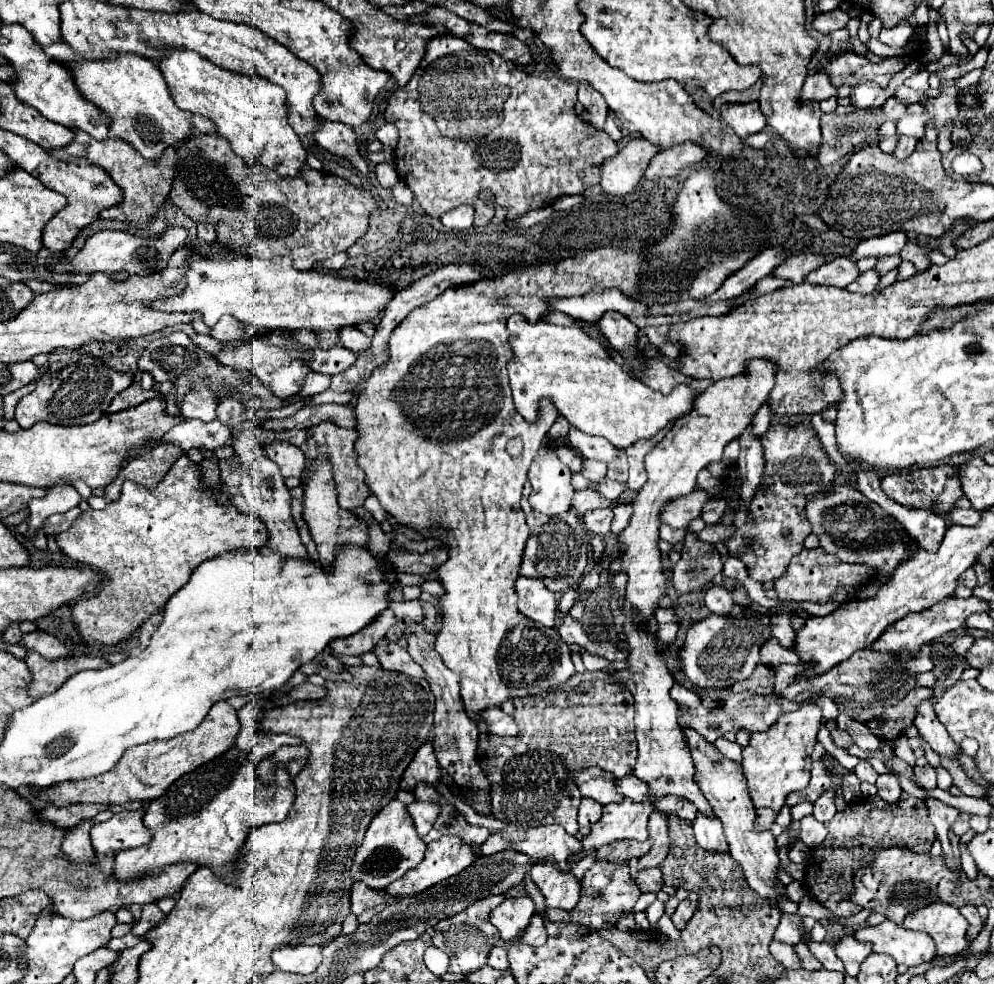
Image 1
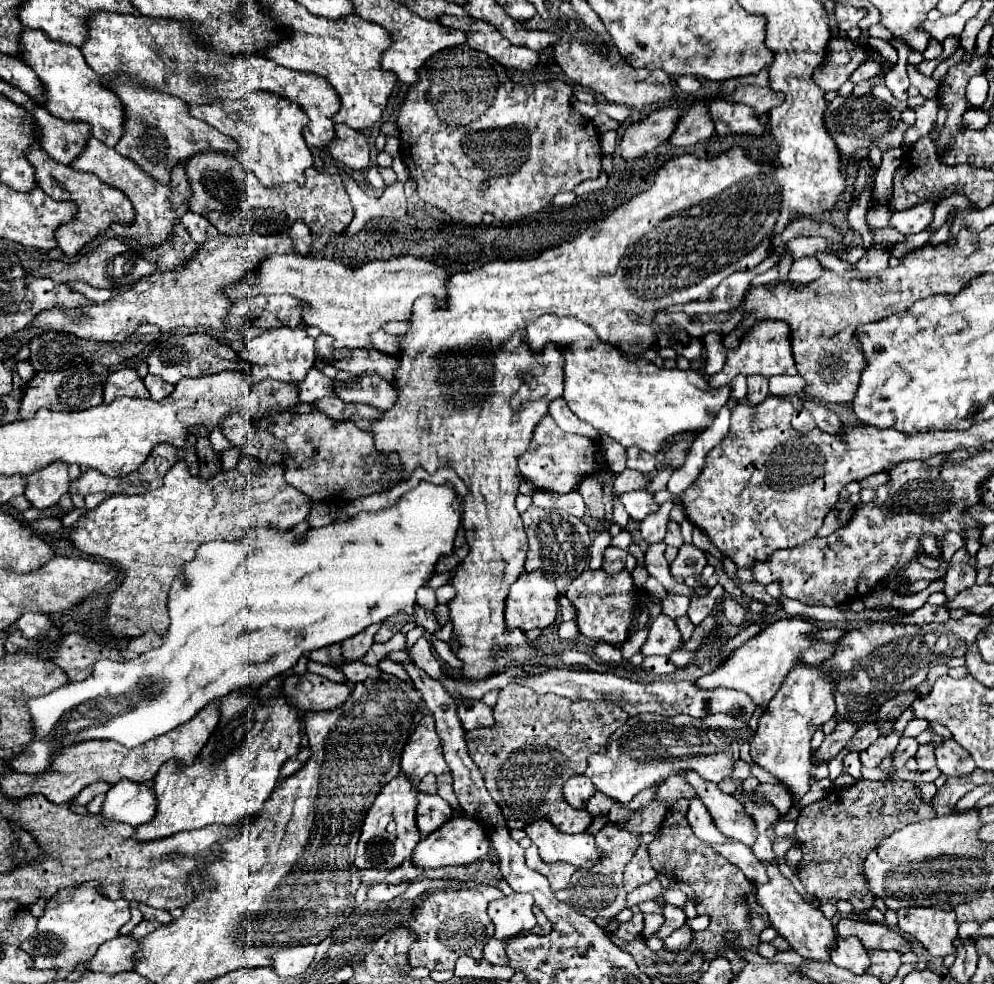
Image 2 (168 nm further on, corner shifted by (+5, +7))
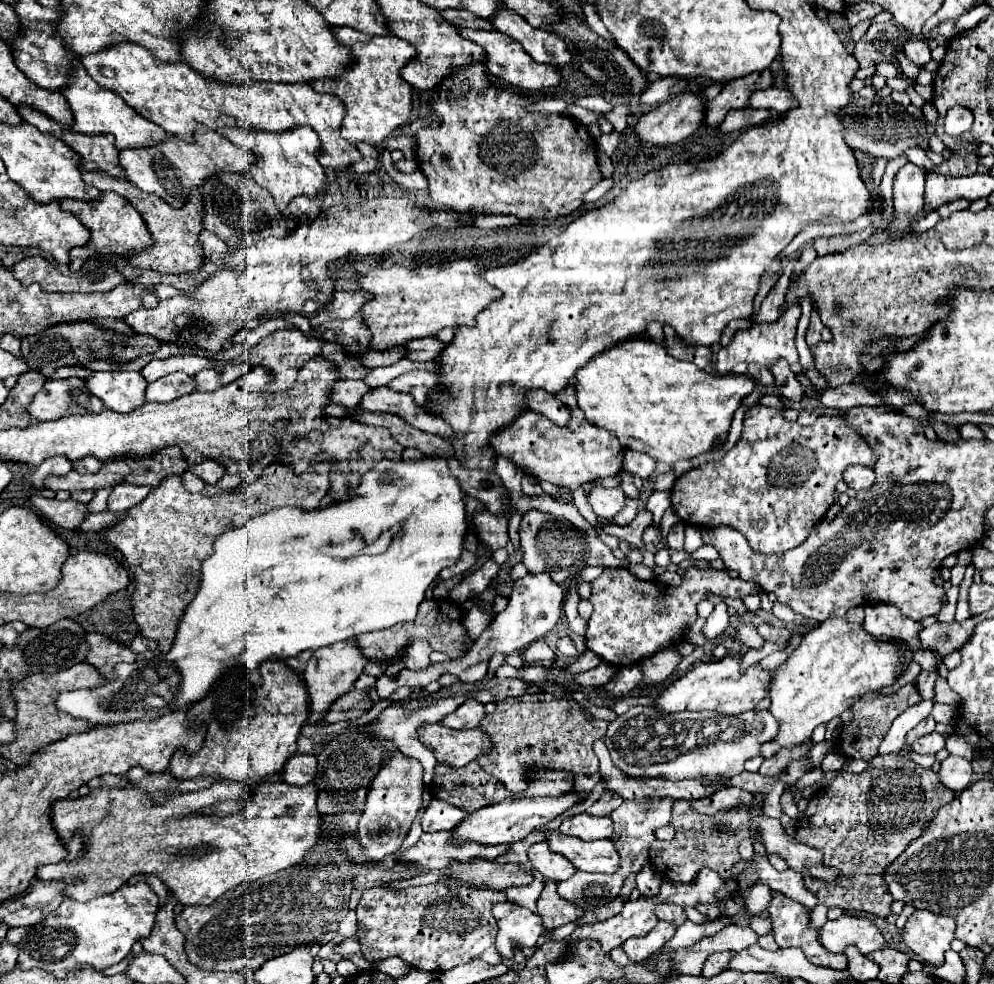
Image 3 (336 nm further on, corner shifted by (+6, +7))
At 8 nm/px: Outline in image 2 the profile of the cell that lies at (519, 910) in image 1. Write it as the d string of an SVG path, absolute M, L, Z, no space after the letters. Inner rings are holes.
M511 893L489 903L489 917L495 923L495 939L509 941L513 935L529 931L535 927L535 915L531 911L533 897Z

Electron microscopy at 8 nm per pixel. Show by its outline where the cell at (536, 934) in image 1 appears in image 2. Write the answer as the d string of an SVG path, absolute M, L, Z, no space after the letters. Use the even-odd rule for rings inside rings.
M535 905L533 907L533 913L535 913L535 917L537 917L537 925L529 931L529 933L535 933L535 935L545 935L545 933L549 933L551 931L551 923L549 923L549 919L541 913L541 909Z

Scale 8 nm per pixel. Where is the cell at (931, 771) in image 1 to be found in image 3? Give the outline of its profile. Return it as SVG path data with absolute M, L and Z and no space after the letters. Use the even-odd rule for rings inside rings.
M932 731L932 733L924 735L924 737L920 737L912 745L912 749L916 753L920 753L920 755L936 755L940 749L944 749L944 745L946 745L946 737L940 735L940 733L936 733L936 731Z

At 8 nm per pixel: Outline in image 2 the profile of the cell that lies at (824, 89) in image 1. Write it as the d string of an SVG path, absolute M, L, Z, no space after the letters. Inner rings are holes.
M831 39L829 55L821 69L813 73L813 81L823 91L837 91L849 79L849 75L863 63L863 59L863 41L855 43L849 39Z

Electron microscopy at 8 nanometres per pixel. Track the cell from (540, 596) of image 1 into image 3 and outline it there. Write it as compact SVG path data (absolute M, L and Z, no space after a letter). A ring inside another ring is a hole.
M540 573L540 575L526 575L522 579L518 579L514 583L514 589L512 589L512 595L510 595L510 601L506 605L504 611L500 611L492 623L488 625L488 629L476 639L476 643L472 645L472 649L460 657L460 659L452 659L452 661L446 661L446 663L438 663L438 665L430 665L426 667L424 671L408 671L408 669L402 669L400 673L396 675L380 675L378 677L378 695L380 697L388 697L396 687L400 685L408 685L408 687L414 687L414 685L428 685L432 681L438 681L440 675L444 673L450 673L450 675L456 675L460 681L464 683L476 683L480 681L484 675L486 675L486 669L488 669L488 661L494 653L514 653L514 651L520 651L524 647L528 647L530 643L542 639L560 619L560 611L562 611L562 599L564 599L564 589L552 581L552 577L548 573Z

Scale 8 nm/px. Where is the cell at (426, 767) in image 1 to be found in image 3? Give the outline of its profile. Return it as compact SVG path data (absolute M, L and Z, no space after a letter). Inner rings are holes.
M424 723L418 731L418 739L434 751L440 763L450 763L452 767L464 767L476 757L492 751L492 741L480 727L456 731L440 723Z

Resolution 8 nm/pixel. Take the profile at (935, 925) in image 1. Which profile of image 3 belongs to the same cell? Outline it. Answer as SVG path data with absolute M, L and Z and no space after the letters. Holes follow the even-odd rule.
M916 911L902 929L902 941L922 963L938 967L944 963L944 953L950 949L954 929L956 921L948 915Z

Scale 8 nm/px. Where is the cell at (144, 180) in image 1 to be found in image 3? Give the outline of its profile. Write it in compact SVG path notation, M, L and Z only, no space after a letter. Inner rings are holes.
M86 171L84 173L84 181L100 191L112 191L112 193L118 193L120 197L128 199L132 203L132 207L142 215L148 231L152 233L152 239L154 239L154 245L148 247L146 251L142 253L136 253L130 257L130 265L132 267L140 267L140 269L154 269L154 271L160 271L160 273L172 273L172 275L182 275L182 273L196 273L200 271L206 255L204 255L204 249L200 247L200 241L198 241L198 235L200 231L204 229L202 225L202 195L198 189L192 191L190 195L190 201L182 207L182 209L172 209L166 201L162 201L160 197L156 195L150 195L150 193L144 193L140 191L134 183L130 183L128 179L114 179L106 173L90 173Z

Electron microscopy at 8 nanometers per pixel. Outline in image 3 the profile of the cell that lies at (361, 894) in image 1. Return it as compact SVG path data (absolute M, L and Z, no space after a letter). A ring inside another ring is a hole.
M436 831L436 833L422 833L420 841L400 855L400 861L412 861L412 863L418 863L424 871L436 871L436 869L446 869L452 859L464 861L464 863L474 859L474 857L478 857L478 859L496 859L496 857L504 855L508 849L510 849L510 845L478 847L478 843L460 843L460 847L456 847L456 843L452 843L452 831Z

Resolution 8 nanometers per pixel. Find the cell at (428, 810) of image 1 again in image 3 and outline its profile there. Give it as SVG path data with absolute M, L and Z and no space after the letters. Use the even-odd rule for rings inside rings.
M432 799L430 807L426 809L422 817L422 829L424 831L442 831L452 829L456 823L460 823L466 817L466 811L460 811L460 807L448 805L440 799Z

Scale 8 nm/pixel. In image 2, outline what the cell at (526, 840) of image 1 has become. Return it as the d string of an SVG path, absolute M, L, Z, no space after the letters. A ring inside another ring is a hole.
M537 819L525 827L527 837L539 847L545 863L571 863L575 867L593 867L601 853L595 847L595 837L587 833L567 835L557 831L547 819Z

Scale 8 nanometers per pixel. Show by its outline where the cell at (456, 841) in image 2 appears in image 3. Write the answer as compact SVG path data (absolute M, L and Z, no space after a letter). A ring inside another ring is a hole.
M574 789L568 791L568 795L560 795L560 797L544 797L544 799L536 799L536 797L524 797L524 799L504 799L500 803L482 807L474 813L470 813L456 829L454 835L458 841L478 841L482 845L500 845L500 843L516 843L522 841L526 835L530 835L534 829L546 825L548 821L552 821L554 817L562 815L564 811L568 811L570 807L582 803L588 795L580 795Z

